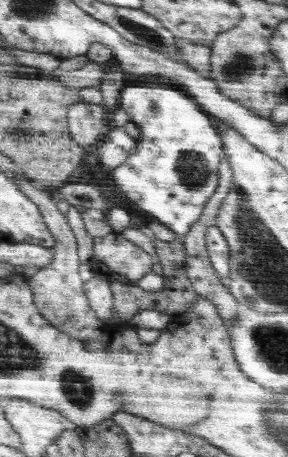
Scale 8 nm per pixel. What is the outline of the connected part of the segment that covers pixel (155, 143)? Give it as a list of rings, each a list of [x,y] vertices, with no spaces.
[[[129,80],[119,100],[129,121],[142,130],[142,140],[137,141],[136,152],[112,170],[112,183],[183,241],[219,186],[220,163],[224,159],[220,133],[216,133],[212,121],[188,95],[154,81]]]

